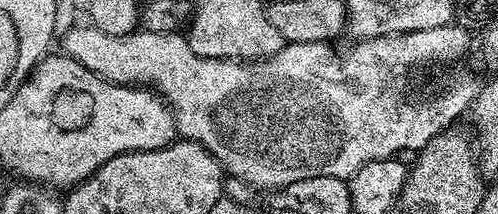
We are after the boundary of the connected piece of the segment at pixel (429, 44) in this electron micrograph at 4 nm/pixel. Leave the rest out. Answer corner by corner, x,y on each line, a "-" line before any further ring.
82,23
78,29
73,29
65,37
64,56
75,59
87,67
95,75
113,81
117,85
135,85
138,87
152,87
160,93
173,110
173,118
177,124
178,134
187,141
200,141
201,146
221,164
226,174
238,177
249,185
254,185
258,190
268,191
283,188
284,185
296,183
301,179
310,179
315,176
337,176
344,179
354,177
363,167
372,161
388,161
398,155
405,155
408,149
420,151
424,145
431,143
435,135
446,132
452,121
457,121
461,116
470,112
474,99
477,97
479,81
476,81
465,69
456,69
455,66
465,57
469,49
469,37
457,23
450,23
443,27
427,27
423,31
410,33
392,33
382,37
369,37
365,41
354,40
350,49
340,53
336,44
320,41
319,43
286,43
284,47
271,57
263,61
232,61
231,59
211,59
203,55
195,55
191,51
188,36
180,32
167,35
155,35
144,31
134,31
123,35
107,35
103,31
93,28
88,23

